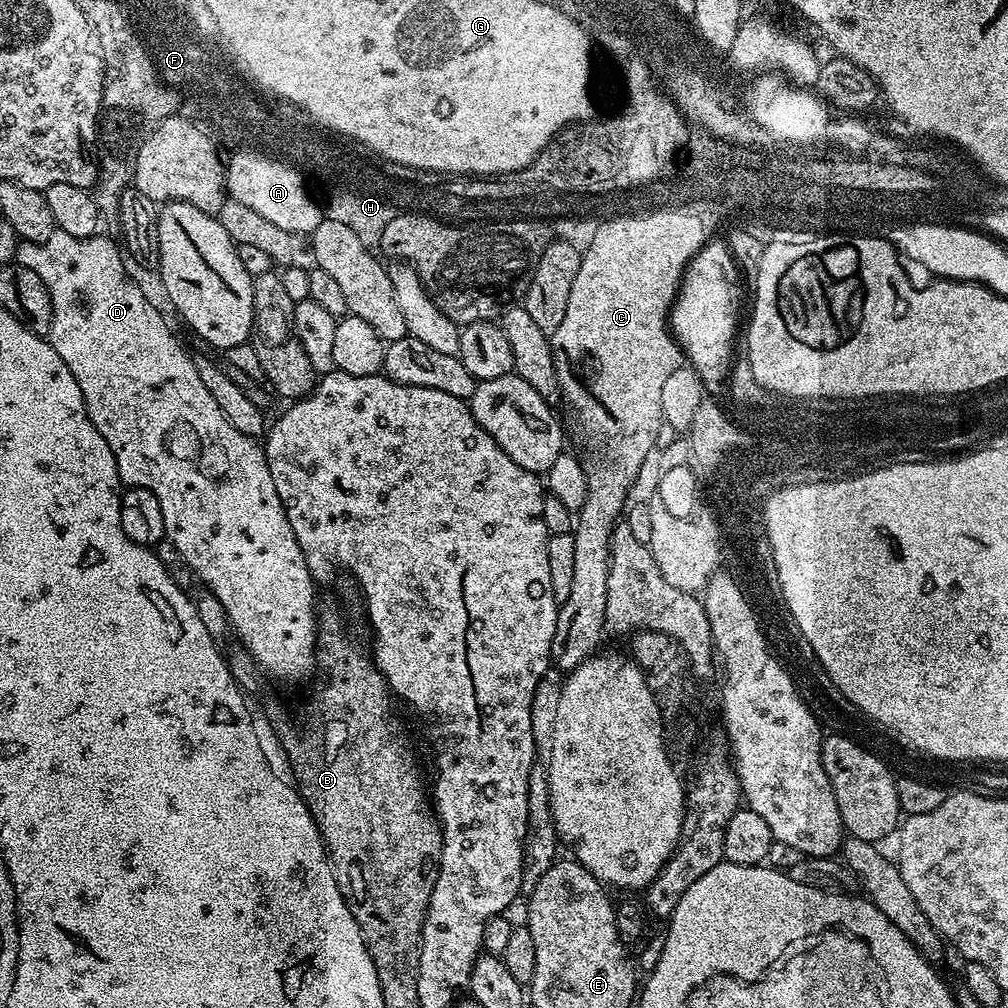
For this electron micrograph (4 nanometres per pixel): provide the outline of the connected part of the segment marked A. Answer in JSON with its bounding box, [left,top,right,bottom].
[229,156,322,234]

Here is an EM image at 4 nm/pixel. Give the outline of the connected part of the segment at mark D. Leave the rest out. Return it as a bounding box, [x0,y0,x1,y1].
[15,230,312,678]

